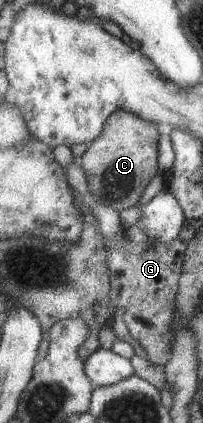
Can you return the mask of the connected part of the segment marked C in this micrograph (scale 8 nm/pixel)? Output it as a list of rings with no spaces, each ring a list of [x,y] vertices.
[[[122,108],[115,111],[105,121],[101,135],[88,144],[86,152],[78,159],[86,174],[90,194],[94,194],[94,200],[114,208],[118,213],[136,206],[136,202],[139,202],[138,194],[146,188],[148,180],[156,174],[158,138],[160,132],[156,130],[154,122],[144,120],[142,116]]]

